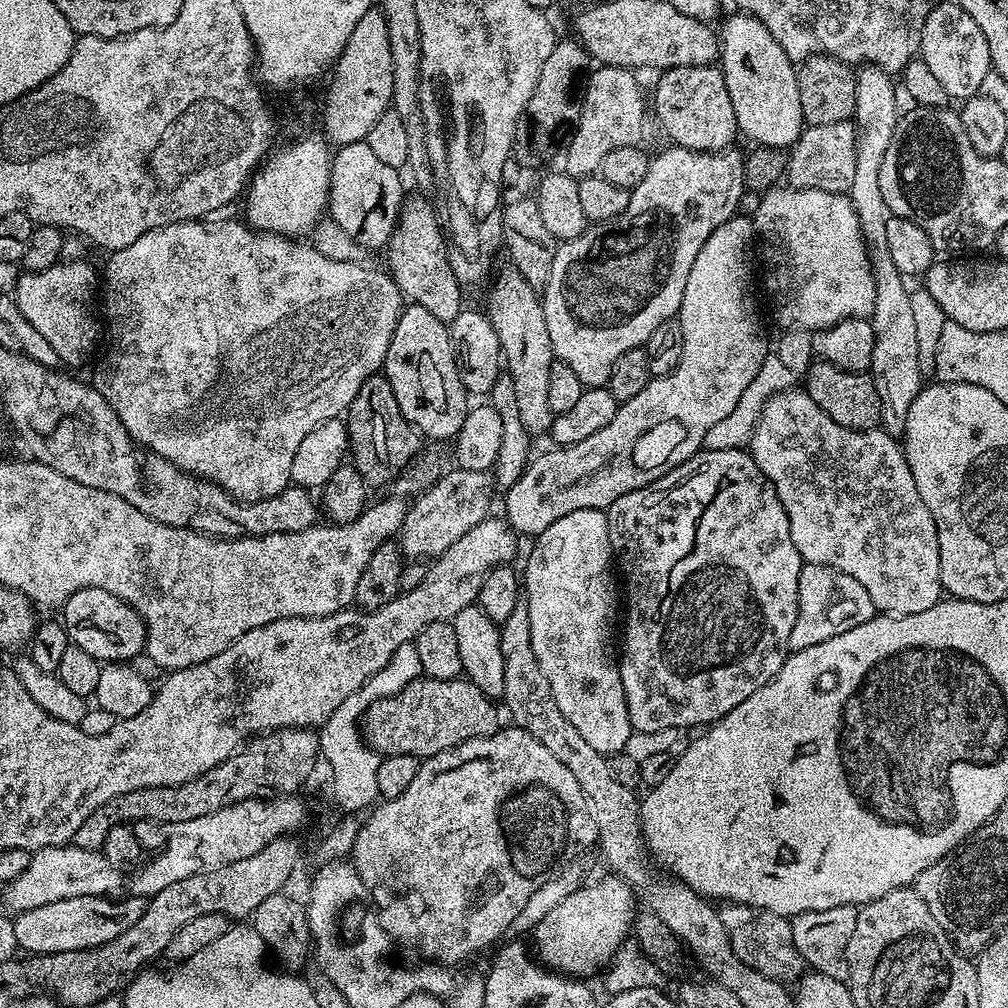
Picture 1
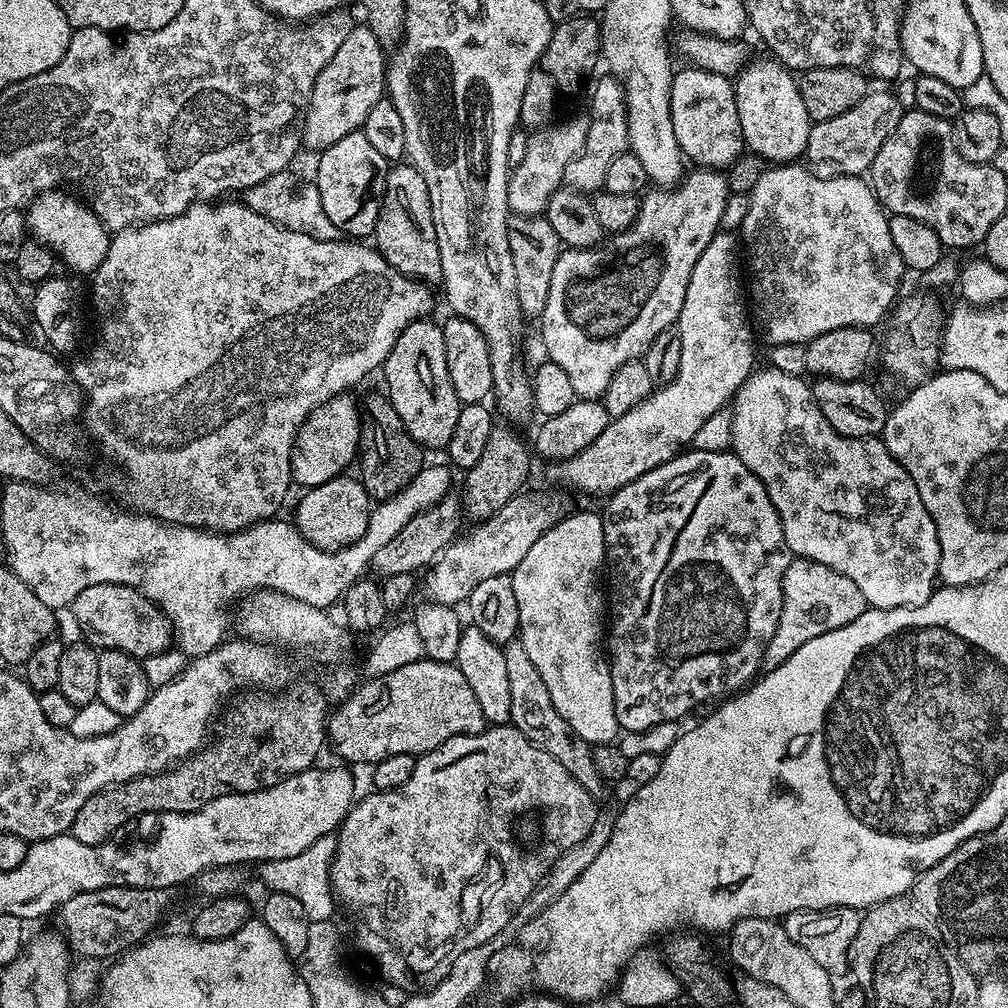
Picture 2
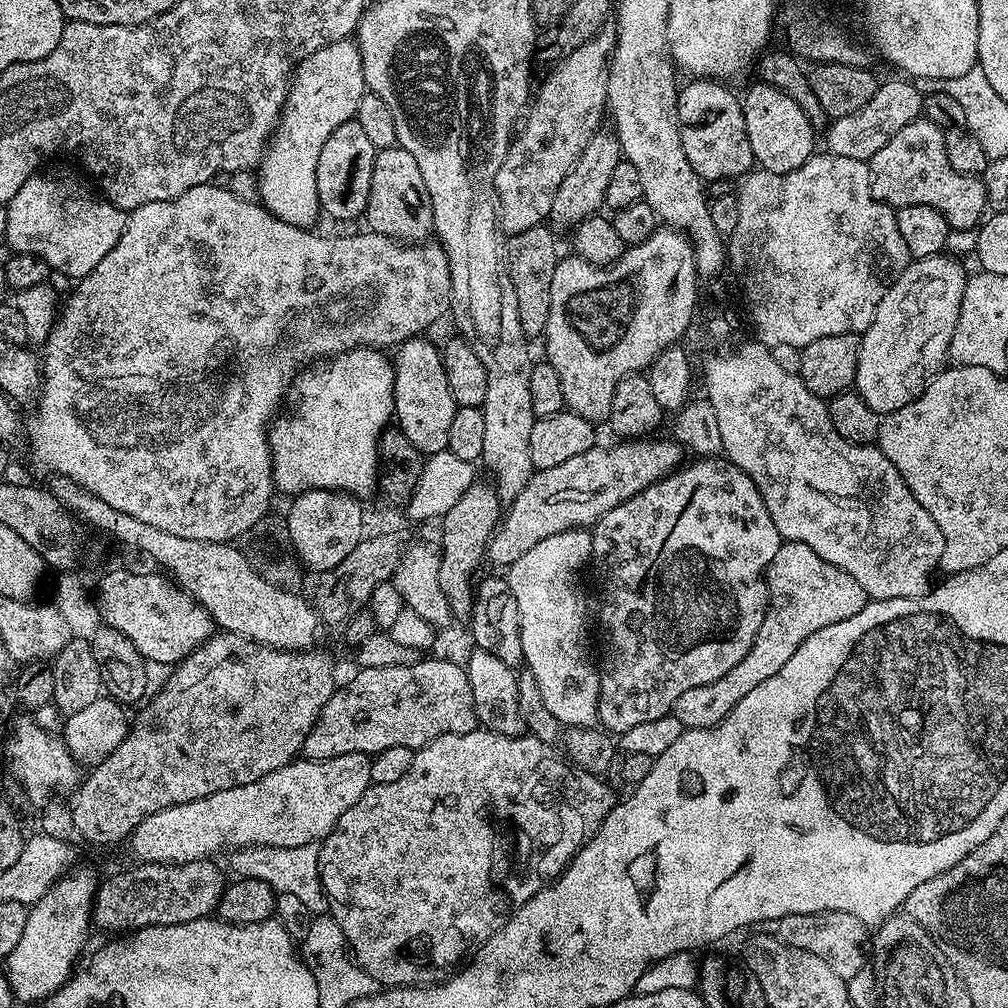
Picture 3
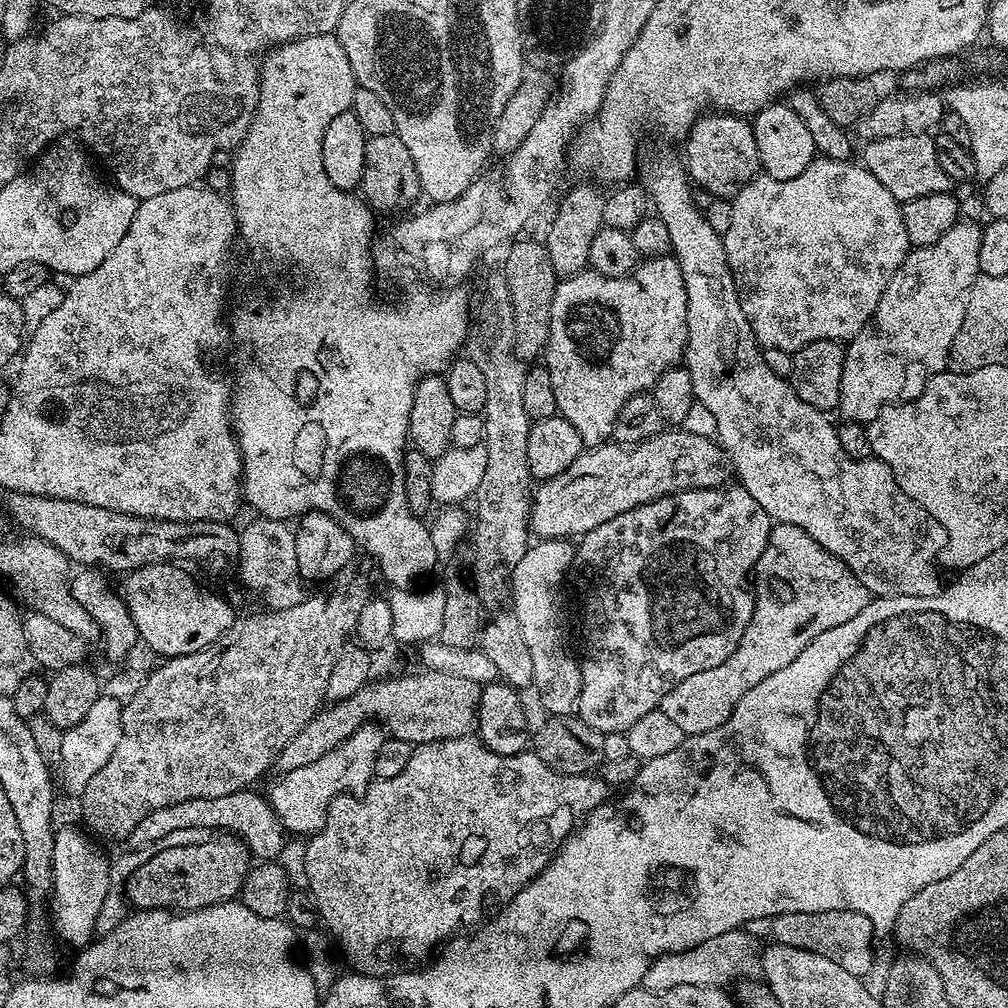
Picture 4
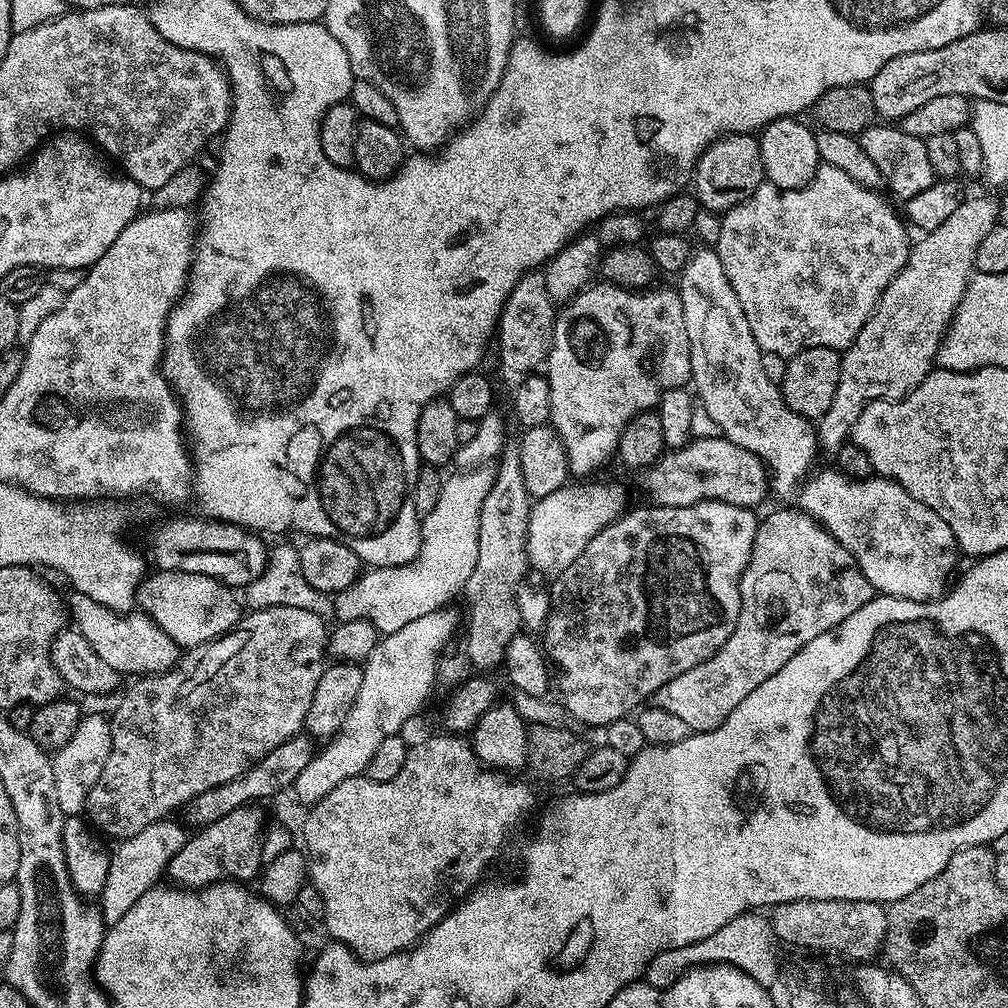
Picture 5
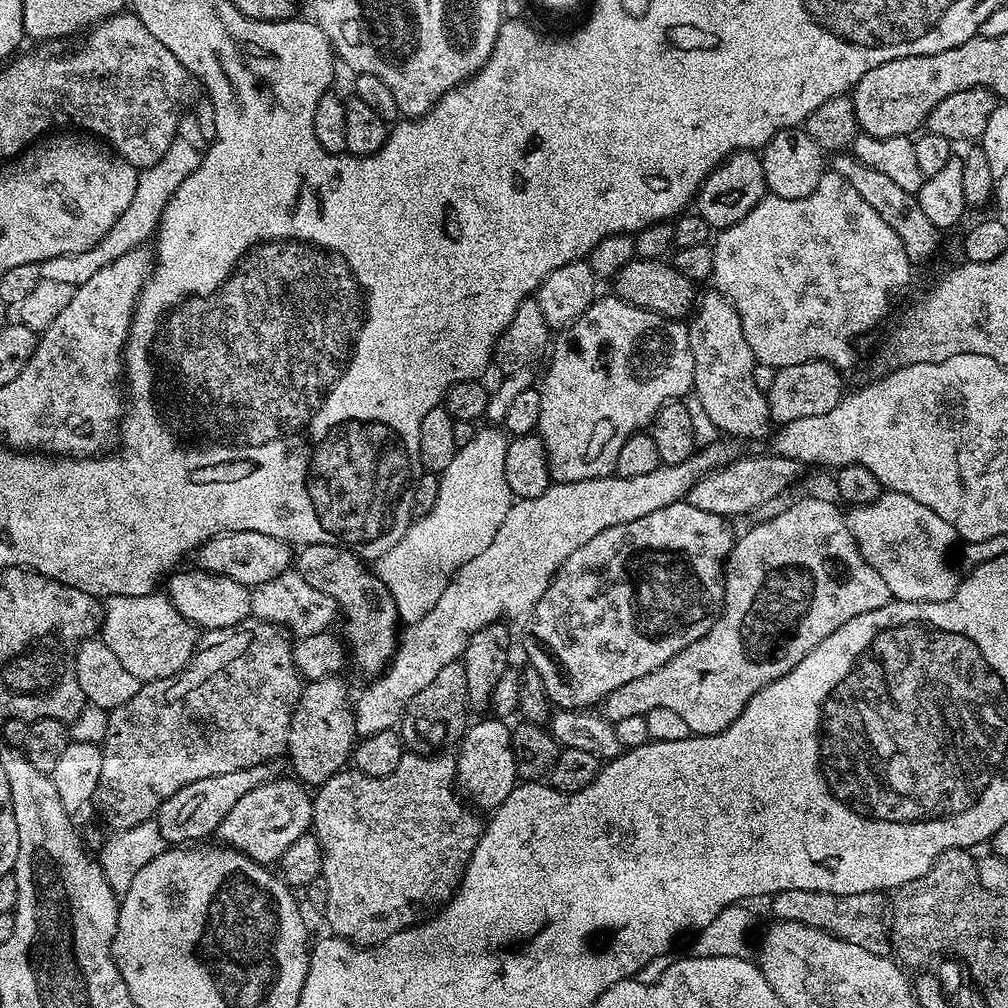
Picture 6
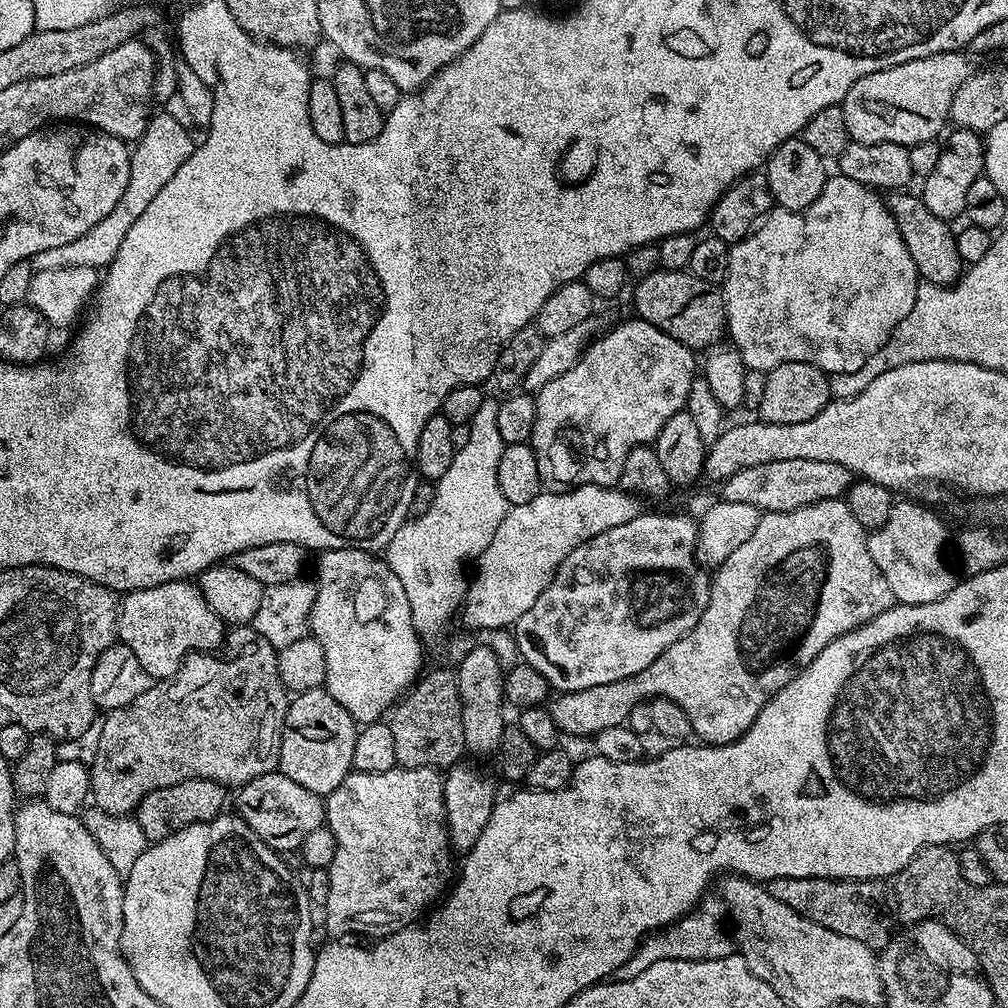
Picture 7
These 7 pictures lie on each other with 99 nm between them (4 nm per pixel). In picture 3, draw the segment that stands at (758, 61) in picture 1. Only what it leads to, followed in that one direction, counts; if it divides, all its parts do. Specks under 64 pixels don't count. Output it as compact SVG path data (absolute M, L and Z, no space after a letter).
M756 82L748 93L743 93L742 103L752 159L763 171L790 174L790 170L798 170L798 166L813 156L817 133L806 114L802 114L802 106L798 106L790 94L782 94L782 90L774 86Z

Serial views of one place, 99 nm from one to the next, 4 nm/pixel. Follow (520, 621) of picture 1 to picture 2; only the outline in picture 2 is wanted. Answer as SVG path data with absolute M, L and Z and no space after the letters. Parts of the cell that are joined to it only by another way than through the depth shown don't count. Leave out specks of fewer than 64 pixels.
M523 639L512 640L509 644L503 645L503 649L506 658L506 675L510 682L510 714L512 715L510 723L512 727L517 728L530 743L546 750L546 754L550 754L550 758L562 762L562 766L566 766L569 774L587 792L599 793L602 781L594 766L593 745L587 744L582 737L574 734L574 730L570 730L566 718L562 718L562 714L558 714L558 710L554 710L554 706L550 702L550 690L546 690L546 682L542 682L542 674L538 674L538 666L534 666L530 654L526 654Z

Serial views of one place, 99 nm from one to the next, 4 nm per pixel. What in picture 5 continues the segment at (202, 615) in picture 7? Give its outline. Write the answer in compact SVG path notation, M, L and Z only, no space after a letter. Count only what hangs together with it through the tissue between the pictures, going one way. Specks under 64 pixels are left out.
M73 591L71 595L66 600L66 612L71 623L82 634L82 638L86 638L90 646L94 646L94 654L98 654L98 658L107 662L115 672L129 672L132 678L139 678L158 672L169 672L180 659L182 649L172 641L170 634L166 634L166 630L162 630L162 626L158 626L143 612L115 612L86 598L86 594L81 592Z

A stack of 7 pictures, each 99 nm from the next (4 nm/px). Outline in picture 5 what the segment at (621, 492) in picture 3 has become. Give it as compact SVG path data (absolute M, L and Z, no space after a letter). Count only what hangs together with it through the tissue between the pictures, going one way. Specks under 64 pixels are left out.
M695 438L680 448L668 450L656 463L643 469L644 492L653 505L662 508L694 506L703 500L730 502L743 508L759 509L764 495L770 492L770 473L750 450L718 438Z

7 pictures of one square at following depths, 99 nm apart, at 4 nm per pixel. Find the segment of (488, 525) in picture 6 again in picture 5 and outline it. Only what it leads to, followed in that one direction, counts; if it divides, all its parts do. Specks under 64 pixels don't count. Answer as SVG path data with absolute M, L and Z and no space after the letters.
M488 466L460 470L455 474L457 476L449 475L445 479L434 510L422 517L420 549L416 557L409 564L369 567L348 588L335 593L334 616L337 621L366 619L375 625L377 633L387 634L402 630L402 626L414 622L414 618L422 618L430 606L451 601L448 599L463 589L470 574L474 574L474 562L478 562L480 511L496 474Z

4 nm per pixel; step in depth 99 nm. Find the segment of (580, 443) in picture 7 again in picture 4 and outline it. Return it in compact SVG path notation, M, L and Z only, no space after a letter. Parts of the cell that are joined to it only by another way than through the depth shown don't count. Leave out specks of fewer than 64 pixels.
M675 256L641 259L633 272L618 278L591 270L563 277L557 283L550 310L550 338L546 349L546 366L558 401L557 413L578 430L586 446L605 443L614 430L618 410L634 394L651 390L663 372L677 367L686 345L686 282L682 282L682 270Z

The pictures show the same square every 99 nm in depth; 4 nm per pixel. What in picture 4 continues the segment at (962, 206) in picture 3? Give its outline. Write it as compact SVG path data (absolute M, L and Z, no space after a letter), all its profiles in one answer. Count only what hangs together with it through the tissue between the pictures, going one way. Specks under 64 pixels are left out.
M907 132L901 136L890 138L878 138L867 141L863 145L864 157L862 163L865 168L894 194L898 201L906 201L910 198L922 198L922 194L942 194L952 192L954 181L948 177L946 170L938 162L938 150L935 139L926 132Z

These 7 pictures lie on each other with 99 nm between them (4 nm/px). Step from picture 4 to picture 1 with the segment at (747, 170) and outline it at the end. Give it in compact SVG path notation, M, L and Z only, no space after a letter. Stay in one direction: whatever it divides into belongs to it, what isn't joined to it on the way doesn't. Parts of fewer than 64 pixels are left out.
M682 66L681 68L669 68L659 73L660 81L656 84L656 116L664 127L664 132L669 136L671 143L677 148L689 148L695 152L723 152L725 148L733 147L735 136L738 136L736 119L734 118L734 106L730 103L730 92L726 90L724 73L716 66Z

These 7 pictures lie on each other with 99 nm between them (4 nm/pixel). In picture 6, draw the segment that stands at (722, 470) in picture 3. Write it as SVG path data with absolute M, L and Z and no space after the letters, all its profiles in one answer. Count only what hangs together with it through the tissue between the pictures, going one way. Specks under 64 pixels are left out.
M681 502L674 506L662 506L662 510L654 510L654 514L646 514L646 518L638 518L634 522L626 522L622 526L610 526L610 530L602 530L602 534L594 534L586 546L578 546L570 558L556 572L550 582L546 594L532 607L527 617L528 633L524 636L524 652L528 655L527 663L542 678L542 686L546 686L546 694L553 705L560 710L588 710L599 705L618 686L626 686L626 682L634 682L634 678L642 678L642 674L650 674L658 670L670 658L674 658L690 642L698 642L714 626L714 622L724 609L724 566L728 563L728 555L732 552L734 535L725 517L709 514L707 510L698 510L698 506L690 506Z

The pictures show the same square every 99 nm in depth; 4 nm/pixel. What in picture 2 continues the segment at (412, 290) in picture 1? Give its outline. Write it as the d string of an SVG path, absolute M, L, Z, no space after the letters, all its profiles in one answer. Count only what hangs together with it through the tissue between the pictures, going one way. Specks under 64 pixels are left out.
M400 162L389 167L384 201L378 214L374 247L396 272L421 282L442 281L442 258L438 254L438 242L434 230L434 214L430 206L430 194L426 190L426 178L411 162Z

